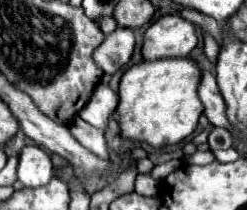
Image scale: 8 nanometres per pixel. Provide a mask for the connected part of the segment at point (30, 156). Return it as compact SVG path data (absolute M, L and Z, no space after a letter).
M24 146L20 152L20 164L18 164L18 180L26 188L38 188L46 186L52 178L52 158L46 150L40 146Z

